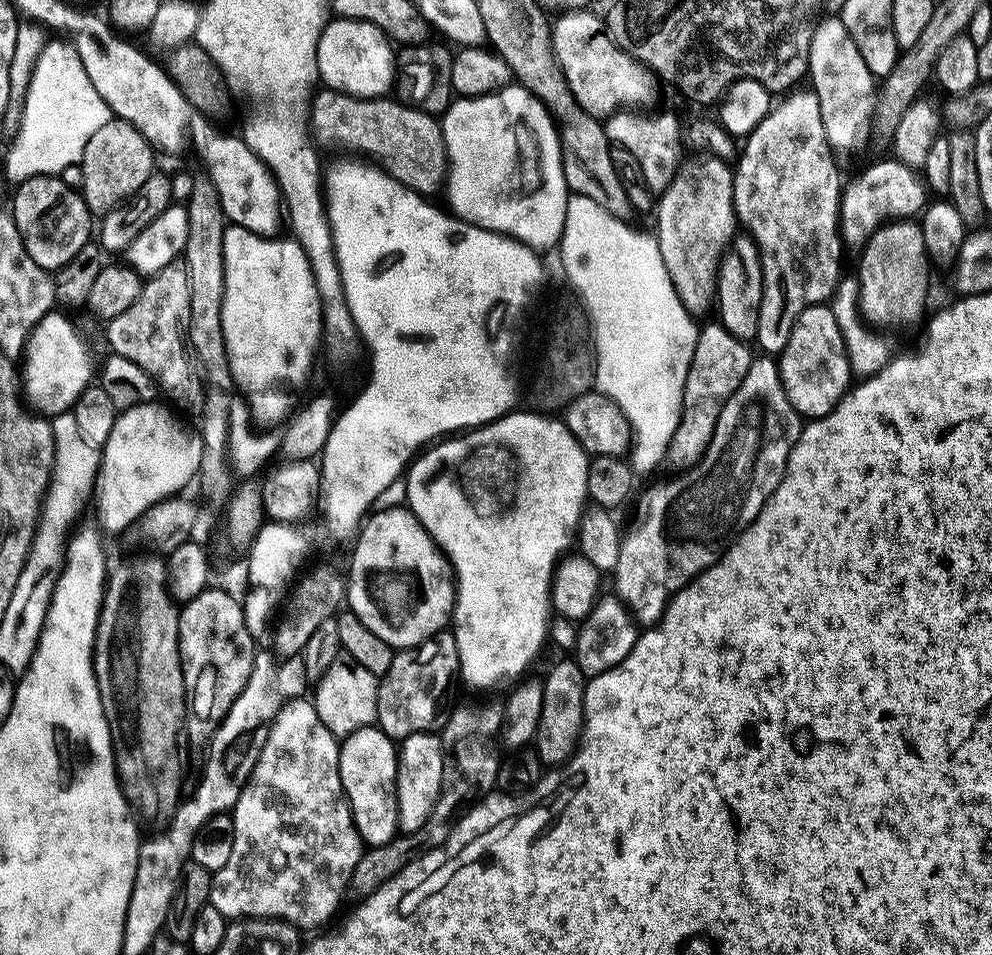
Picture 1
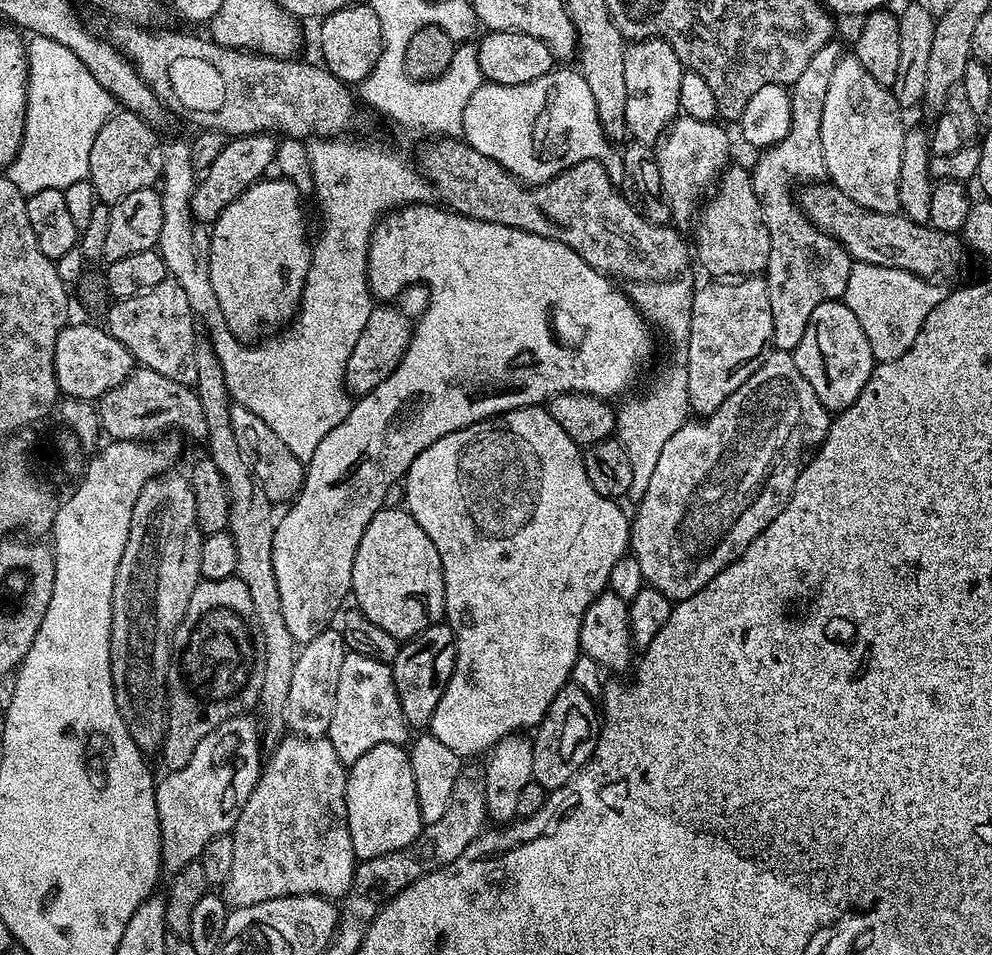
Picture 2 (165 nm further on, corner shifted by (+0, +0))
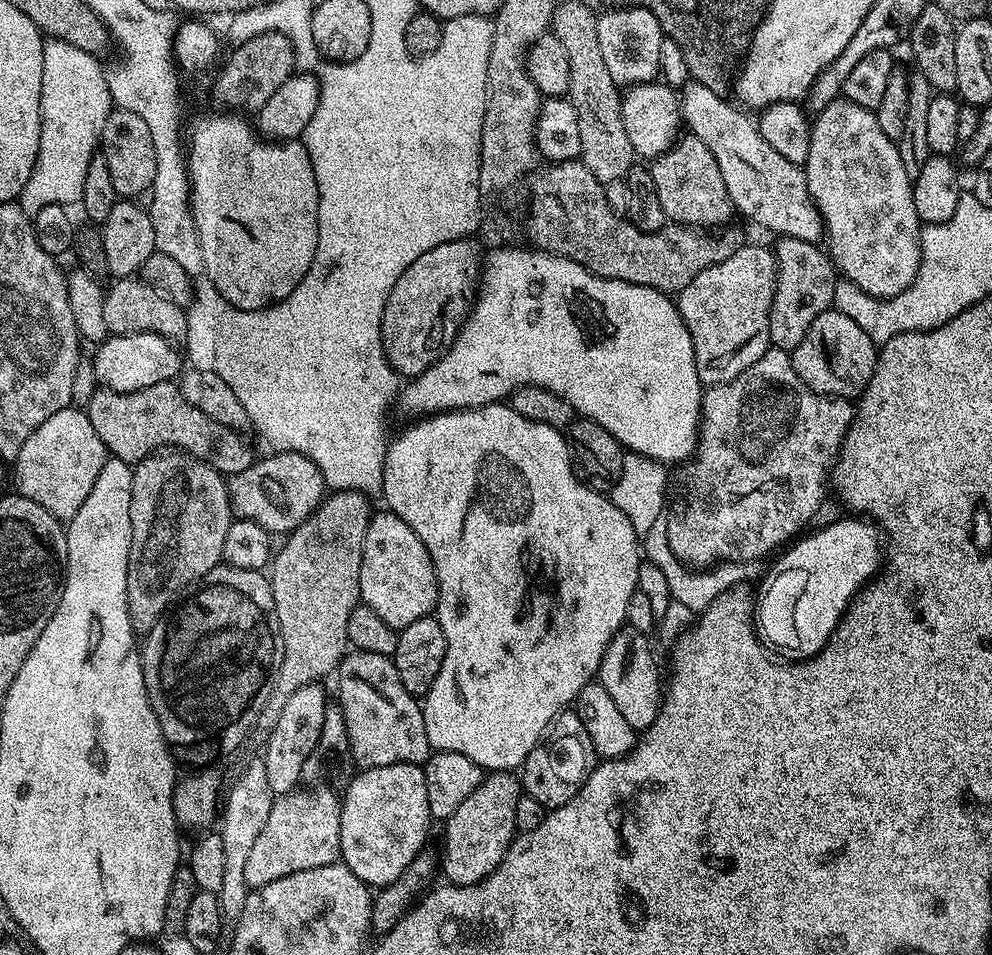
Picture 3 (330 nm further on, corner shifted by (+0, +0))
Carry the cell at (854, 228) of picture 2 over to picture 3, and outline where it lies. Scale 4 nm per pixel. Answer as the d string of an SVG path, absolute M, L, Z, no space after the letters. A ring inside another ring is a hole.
M689 82L679 89L678 103L680 114L687 131L703 142L714 154L714 162L718 162L718 170L722 170L722 182L726 182L726 194L730 194L730 202L737 213L740 212L752 224L760 228L766 228L774 232L776 236L798 238L799 241L819 243L824 236L824 224L820 211L809 196L806 186L803 167L794 164L782 157L770 147L770 142L762 138L760 125L755 119L752 120L731 99L725 98L721 93L710 90L706 86Z

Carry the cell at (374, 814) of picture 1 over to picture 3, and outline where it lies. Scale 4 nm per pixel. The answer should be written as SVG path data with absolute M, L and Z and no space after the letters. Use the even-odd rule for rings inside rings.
M395 764L357 771L348 789L342 792L340 805L340 860L362 883L379 890L393 884L414 862L419 852L425 851L428 824L433 823L430 806L426 802L426 778L419 764Z

